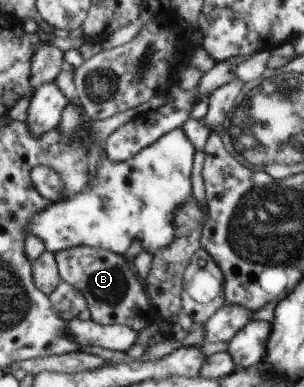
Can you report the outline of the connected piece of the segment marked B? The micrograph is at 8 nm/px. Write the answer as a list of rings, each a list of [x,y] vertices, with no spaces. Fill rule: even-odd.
[[[78,246],[55,253],[62,281],[82,293],[91,320],[100,325],[122,324],[137,332],[148,326],[151,301],[138,277],[130,270],[124,255],[90,246]]]

